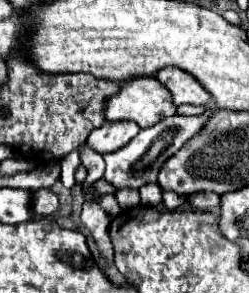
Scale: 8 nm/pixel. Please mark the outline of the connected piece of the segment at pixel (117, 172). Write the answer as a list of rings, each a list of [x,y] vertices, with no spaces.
[[[207,105],[207,111],[203,115],[193,115],[193,117],[173,115],[173,117],[161,119],[153,127],[141,129],[139,135],[133,137],[133,141],[129,141],[129,145],[121,147],[119,151],[113,151],[113,153],[103,155],[105,165],[107,165],[105,175],[103,175],[105,181],[111,183],[117,191],[119,189],[139,189],[145,183],[157,183],[157,173],[159,173],[161,165],[171,155],[175,155],[193,135],[197,135],[207,125],[207,121],[211,119],[213,113],[215,113],[215,107],[209,107]]]

